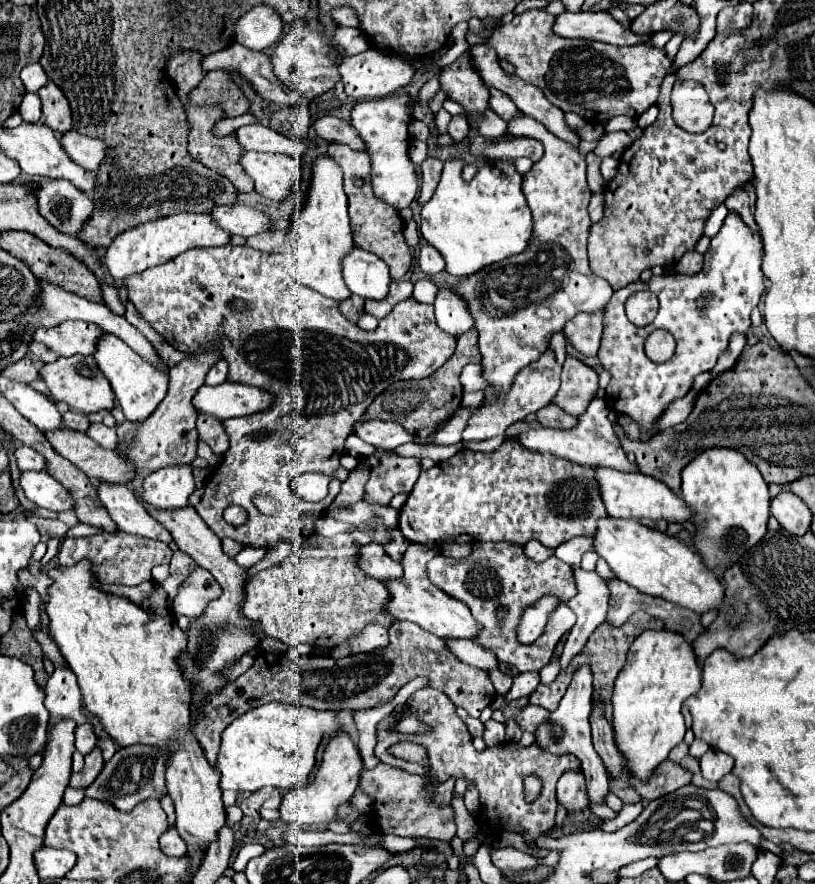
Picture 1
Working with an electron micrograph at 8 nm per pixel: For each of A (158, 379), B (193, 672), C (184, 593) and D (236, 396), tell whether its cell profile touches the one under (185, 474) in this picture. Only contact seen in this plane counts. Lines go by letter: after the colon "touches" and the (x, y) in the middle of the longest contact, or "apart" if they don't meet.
A: apart
B: touches (164, 508)
C: apart
D: apart

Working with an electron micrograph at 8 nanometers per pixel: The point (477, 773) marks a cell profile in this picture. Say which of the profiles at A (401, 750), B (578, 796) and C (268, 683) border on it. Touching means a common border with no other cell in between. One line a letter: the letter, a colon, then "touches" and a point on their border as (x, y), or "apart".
A: touches (422, 749)
B: touches (559, 779)
C: touches (445, 694)

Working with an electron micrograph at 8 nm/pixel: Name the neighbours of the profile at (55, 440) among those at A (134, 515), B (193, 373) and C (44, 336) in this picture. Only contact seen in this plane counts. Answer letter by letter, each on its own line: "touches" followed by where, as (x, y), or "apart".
A: touches (112, 482)
B: touches (129, 462)
C: apart

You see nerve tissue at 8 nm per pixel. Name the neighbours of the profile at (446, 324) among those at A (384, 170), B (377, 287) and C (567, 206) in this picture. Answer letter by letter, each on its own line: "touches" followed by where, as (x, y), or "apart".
A: apart
B: apart
C: touches (466, 305)

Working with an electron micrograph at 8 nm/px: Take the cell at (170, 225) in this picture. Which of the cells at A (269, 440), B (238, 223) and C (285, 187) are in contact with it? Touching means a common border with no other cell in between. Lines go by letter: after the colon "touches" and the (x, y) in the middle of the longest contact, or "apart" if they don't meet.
A: touches (174, 258)
B: touches (218, 226)
C: apart

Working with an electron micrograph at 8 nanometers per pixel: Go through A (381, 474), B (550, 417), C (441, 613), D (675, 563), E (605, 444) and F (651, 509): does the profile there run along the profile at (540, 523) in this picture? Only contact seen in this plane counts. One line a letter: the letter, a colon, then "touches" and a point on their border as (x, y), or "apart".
A: touches (415, 482)
B: apart
C: touches (424, 545)
D: touches (595, 525)
E: touches (549, 454)
F: touches (598, 490)

